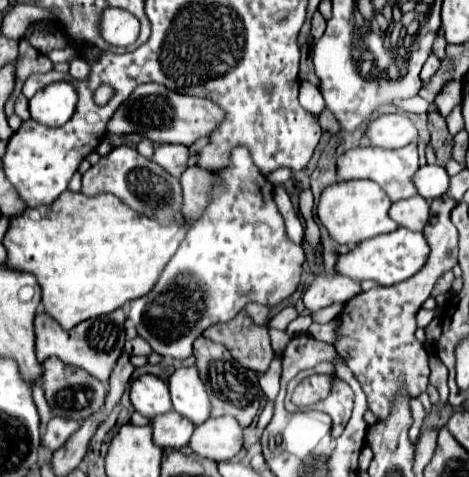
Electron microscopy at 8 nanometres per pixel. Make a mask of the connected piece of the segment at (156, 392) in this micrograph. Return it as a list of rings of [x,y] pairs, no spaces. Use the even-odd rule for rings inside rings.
[[[141,375],[133,379],[129,397],[135,411],[139,411],[147,419],[153,419],[155,415],[163,415],[173,409],[167,383],[155,375]]]

